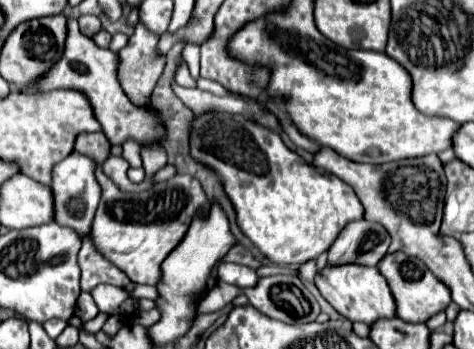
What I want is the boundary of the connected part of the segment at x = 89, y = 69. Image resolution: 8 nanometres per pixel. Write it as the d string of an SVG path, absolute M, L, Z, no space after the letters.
M73 16L67 18L67 40L59 62L55 62L43 76L39 76L29 88L23 88L21 92L45 94L51 90L77 90L85 94L93 108L93 116L99 120L103 134L109 138L111 144L123 144L125 136L137 138L139 144L149 144L157 140L161 142L165 138L163 126L159 124L155 112L129 104L129 98L121 92L121 84L117 84L117 54L109 48L99 48L89 36L81 34L77 18Z

